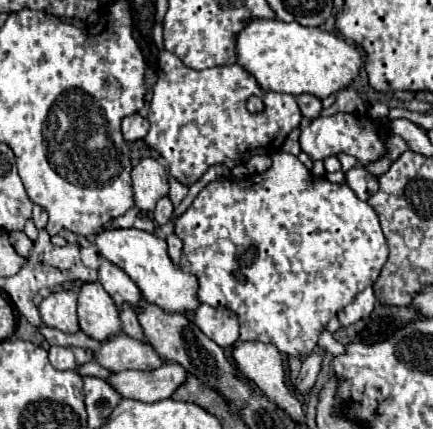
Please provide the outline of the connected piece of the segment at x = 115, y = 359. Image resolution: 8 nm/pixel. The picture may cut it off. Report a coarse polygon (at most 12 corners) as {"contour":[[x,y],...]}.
{"contour":[[126,334],[108,340],[94,360],[110,372],[166,364],[150,344]]}

